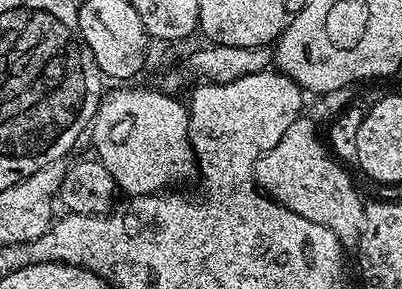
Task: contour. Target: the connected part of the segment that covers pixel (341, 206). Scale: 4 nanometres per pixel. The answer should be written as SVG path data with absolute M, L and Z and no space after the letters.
M311 118L296 119L294 125L286 129L282 141L269 147L256 160L256 185L280 206L298 213L298 217L326 225L326 229L337 235L341 243L355 244L364 220L365 200L360 199L351 177L344 172L347 170L333 158L321 136L320 139L316 136L316 131L317 124Z

